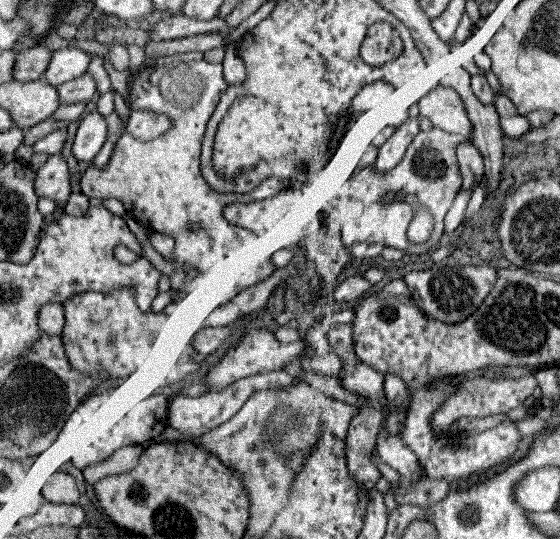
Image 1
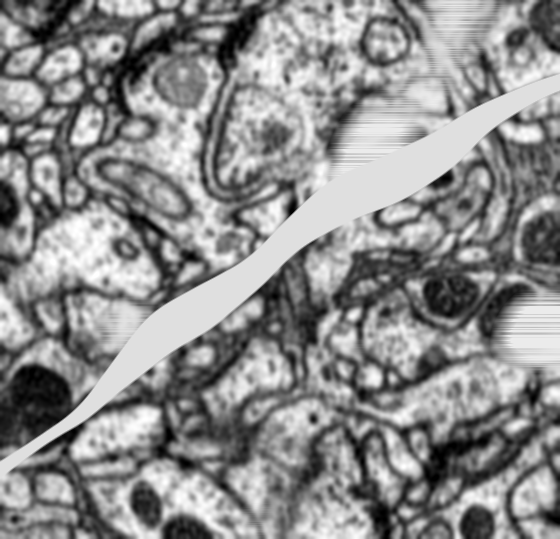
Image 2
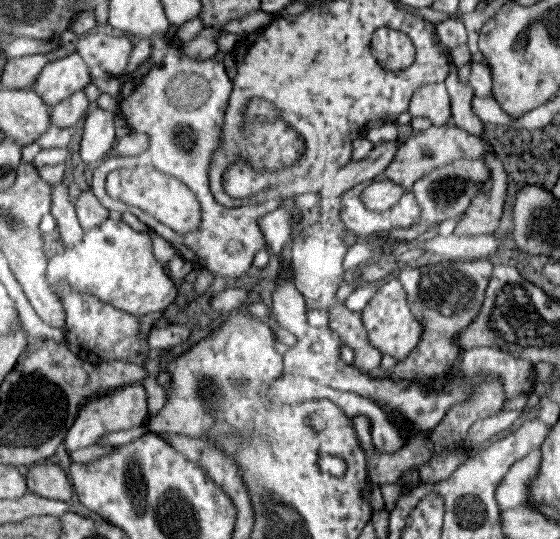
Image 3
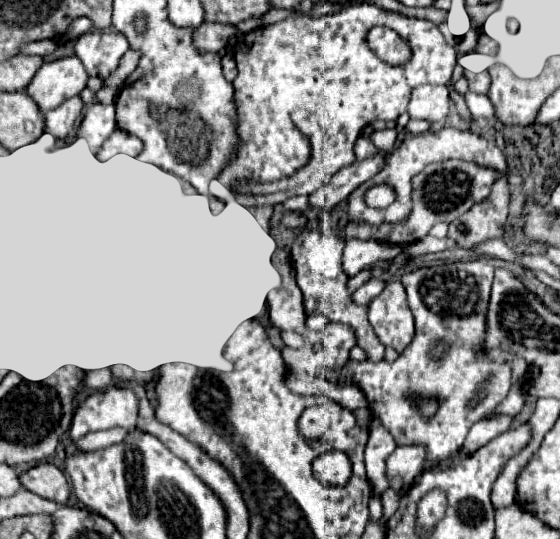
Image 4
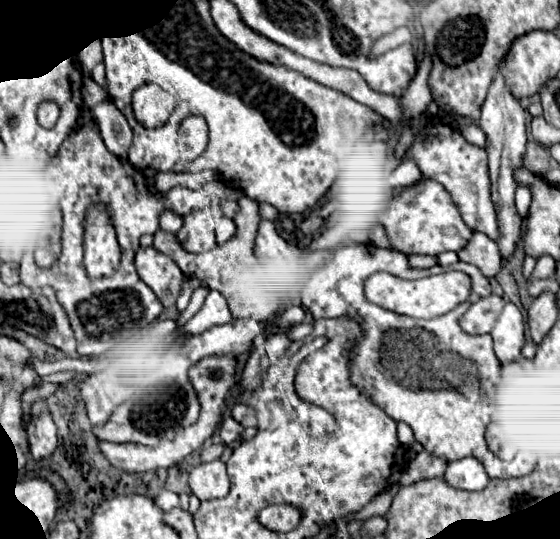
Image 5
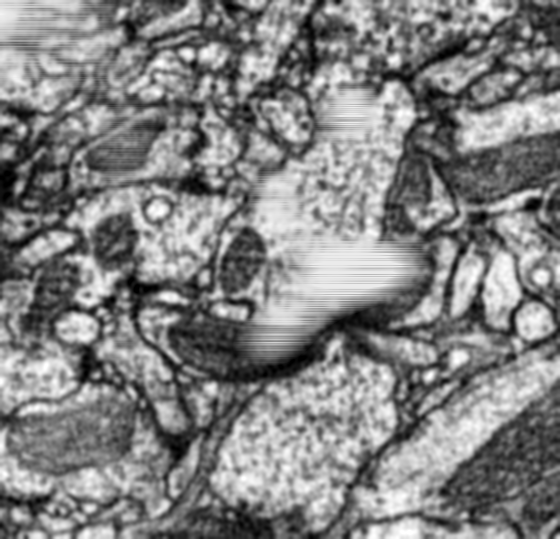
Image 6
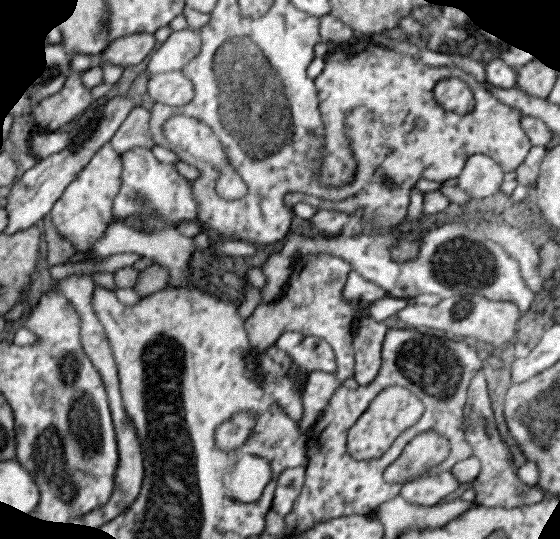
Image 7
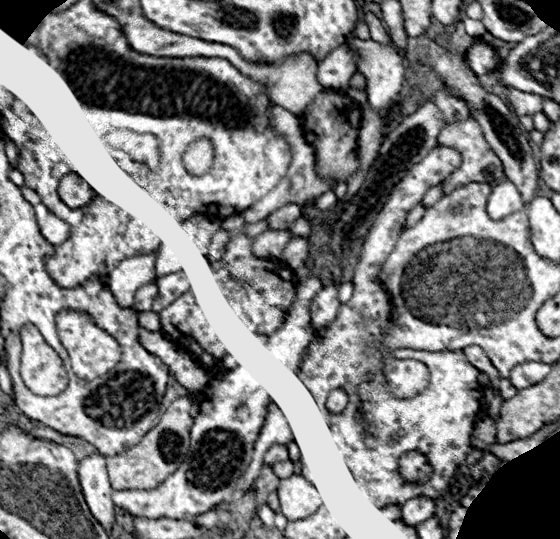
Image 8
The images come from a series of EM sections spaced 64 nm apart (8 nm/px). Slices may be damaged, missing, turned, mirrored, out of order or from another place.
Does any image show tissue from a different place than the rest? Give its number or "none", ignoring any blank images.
6

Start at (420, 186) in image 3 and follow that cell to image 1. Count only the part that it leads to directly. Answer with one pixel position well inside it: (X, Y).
(472, 169)

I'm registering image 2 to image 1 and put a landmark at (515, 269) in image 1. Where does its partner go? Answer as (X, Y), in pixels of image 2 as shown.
(514, 271)

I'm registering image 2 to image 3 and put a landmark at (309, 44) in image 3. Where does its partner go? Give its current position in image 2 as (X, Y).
(302, 34)

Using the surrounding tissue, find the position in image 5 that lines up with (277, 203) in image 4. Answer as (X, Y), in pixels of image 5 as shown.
(308, 330)

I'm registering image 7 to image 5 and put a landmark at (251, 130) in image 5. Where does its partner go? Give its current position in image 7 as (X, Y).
(198, 385)

